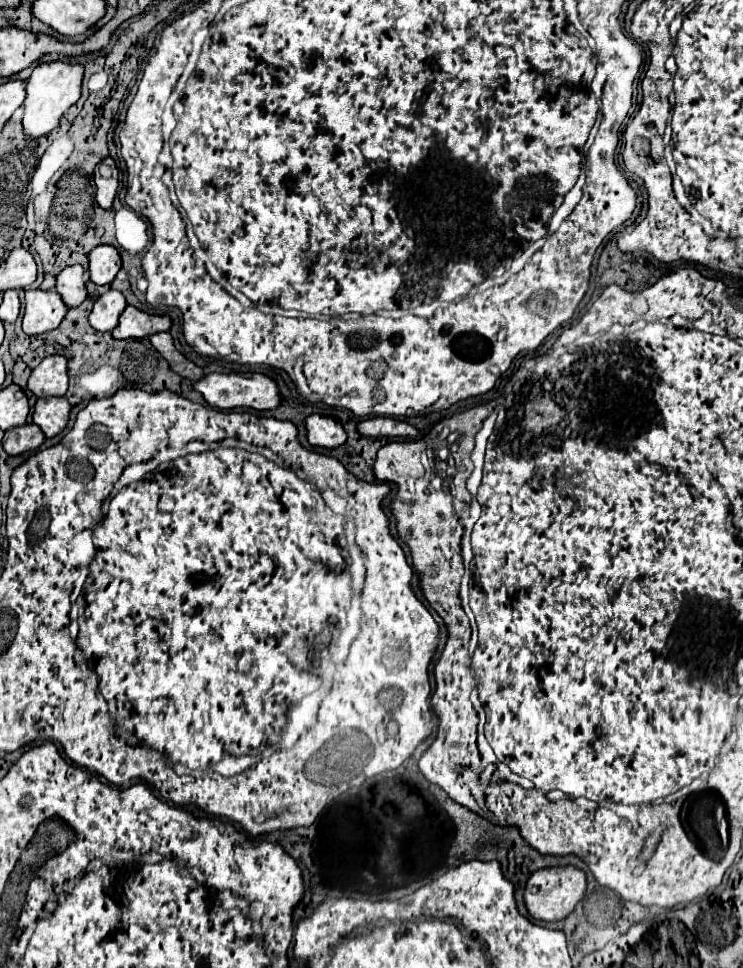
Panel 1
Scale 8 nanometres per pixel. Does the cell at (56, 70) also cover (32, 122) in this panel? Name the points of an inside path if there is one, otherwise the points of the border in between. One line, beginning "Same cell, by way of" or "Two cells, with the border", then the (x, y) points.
Same cell, by way of (43, 96)

